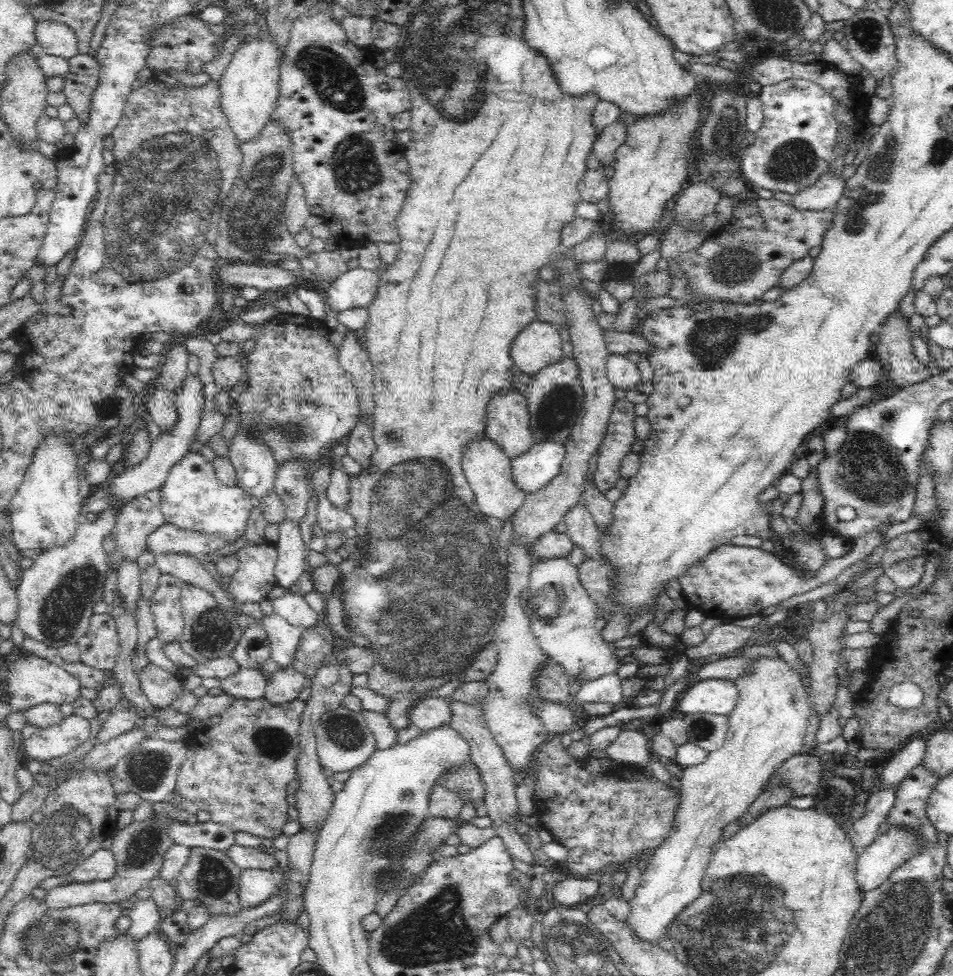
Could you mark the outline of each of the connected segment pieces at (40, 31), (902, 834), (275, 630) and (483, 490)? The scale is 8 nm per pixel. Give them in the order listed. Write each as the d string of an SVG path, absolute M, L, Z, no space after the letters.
M40 20L35 24L35 35L44 54L69 59L79 53L78 37L67 24Z
M894 828L878 835L875 842L857 858L855 877L859 892L864 894L878 888L896 867L924 845L924 839L916 839L916 835L906 829Z
M275 611L270 615L264 615L260 621L262 621L262 627L264 627L264 631L268 633L268 639L270 639L272 660L282 670L288 668L288 666L292 667L294 652L296 652L296 646L298 646L303 631L292 626Z
M485 434L478 442L470 443L470 456L463 458L462 468L475 494L476 504L485 517L500 518L504 521L506 518L513 518L516 510L524 504L525 492L519 490L519 486L512 479L510 459Z

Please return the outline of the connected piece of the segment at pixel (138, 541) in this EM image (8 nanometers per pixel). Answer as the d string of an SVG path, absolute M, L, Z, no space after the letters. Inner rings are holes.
M160 490L146 492L124 505L115 516L116 547L107 554L110 570L118 569L122 560L134 560L147 550L147 538L165 522L159 510Z

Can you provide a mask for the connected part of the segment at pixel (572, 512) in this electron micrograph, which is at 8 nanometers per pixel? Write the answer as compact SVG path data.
M582 499L564 514L563 521L575 546L584 550L587 559L596 559L600 552L600 531Z

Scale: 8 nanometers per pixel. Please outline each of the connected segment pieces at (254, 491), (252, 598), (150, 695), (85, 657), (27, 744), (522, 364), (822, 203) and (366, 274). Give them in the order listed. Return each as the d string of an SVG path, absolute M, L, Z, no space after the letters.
M236 434L231 439L228 457L236 469L237 486L250 497L268 497L277 472L272 451L255 436Z
M265 542L256 546L244 546L237 551L239 567L231 576L227 592L235 604L262 602L277 584L275 566L277 550L275 544Z
M151 662L136 675L140 681L142 693L156 708L170 708L176 698L188 694L188 688L185 692L181 688L184 678L172 674Z
M111 613L93 614L84 636L77 640L80 661L100 670L111 670L119 651L117 622Z
M73 714L65 717L60 725L39 729L31 738L23 740L22 751L30 760L50 761L84 745L90 733L90 721Z
M534 320L520 330L511 347L511 360L521 372L533 376L561 360L562 343L559 330L554 325Z
M830 166L828 174L822 173L811 185L792 195L793 205L796 209L814 212L835 210L844 187L844 179L840 179Z
M364 268L348 269L326 286L325 302L332 312L338 313L350 308L368 308L376 296L379 280L379 274Z

